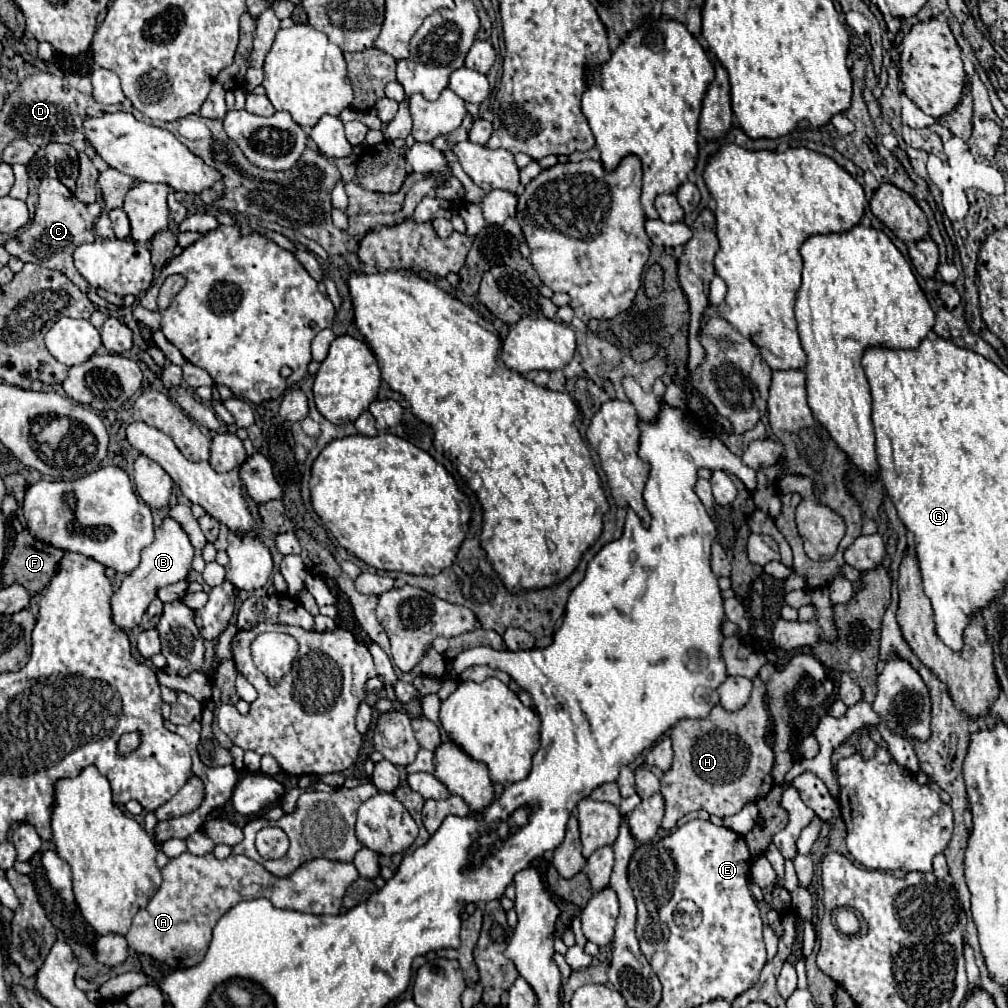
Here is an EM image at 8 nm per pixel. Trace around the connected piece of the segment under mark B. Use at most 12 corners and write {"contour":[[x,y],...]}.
{"contour":[[165,517],[113,593],[113,619],[139,625],[161,587],[187,579],[187,533]]}

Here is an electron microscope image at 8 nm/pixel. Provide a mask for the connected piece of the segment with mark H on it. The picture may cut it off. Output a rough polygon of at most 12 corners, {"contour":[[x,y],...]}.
{"contour":[[753,679],[743,709],[715,705],[669,735],[661,777],[685,813],[735,815],[773,787],[771,717]]}

